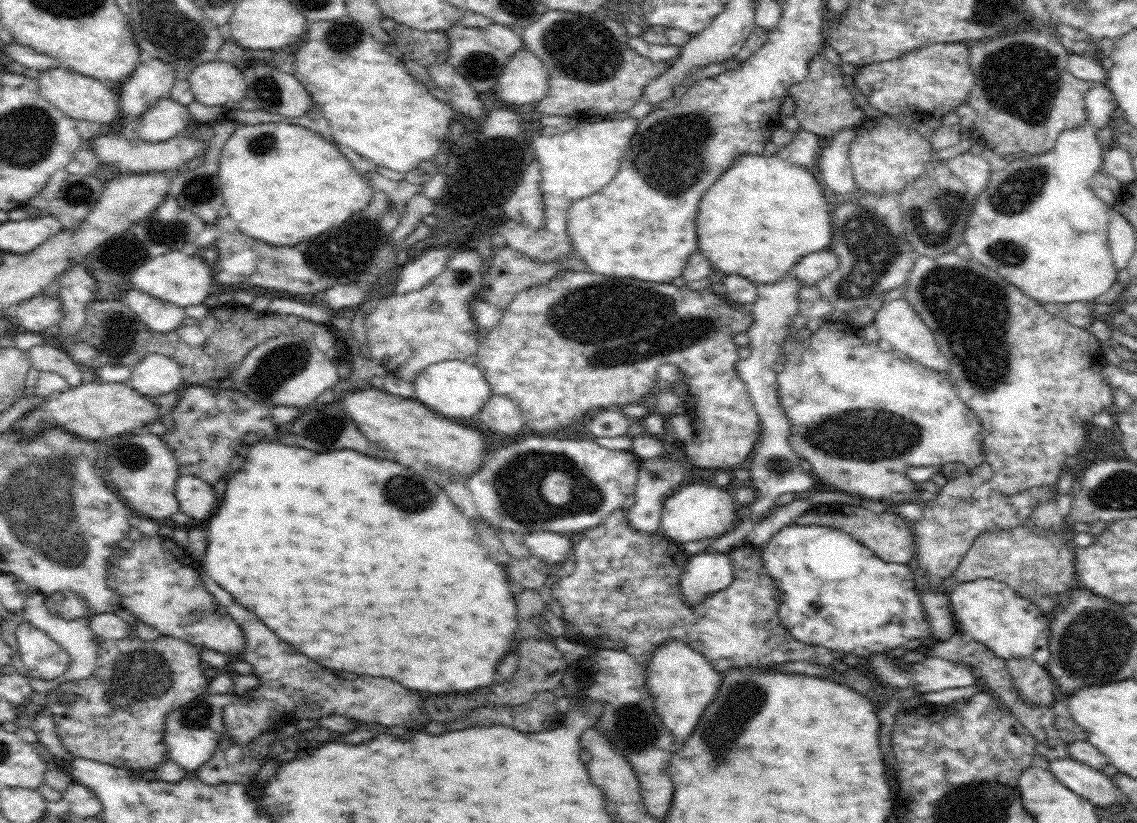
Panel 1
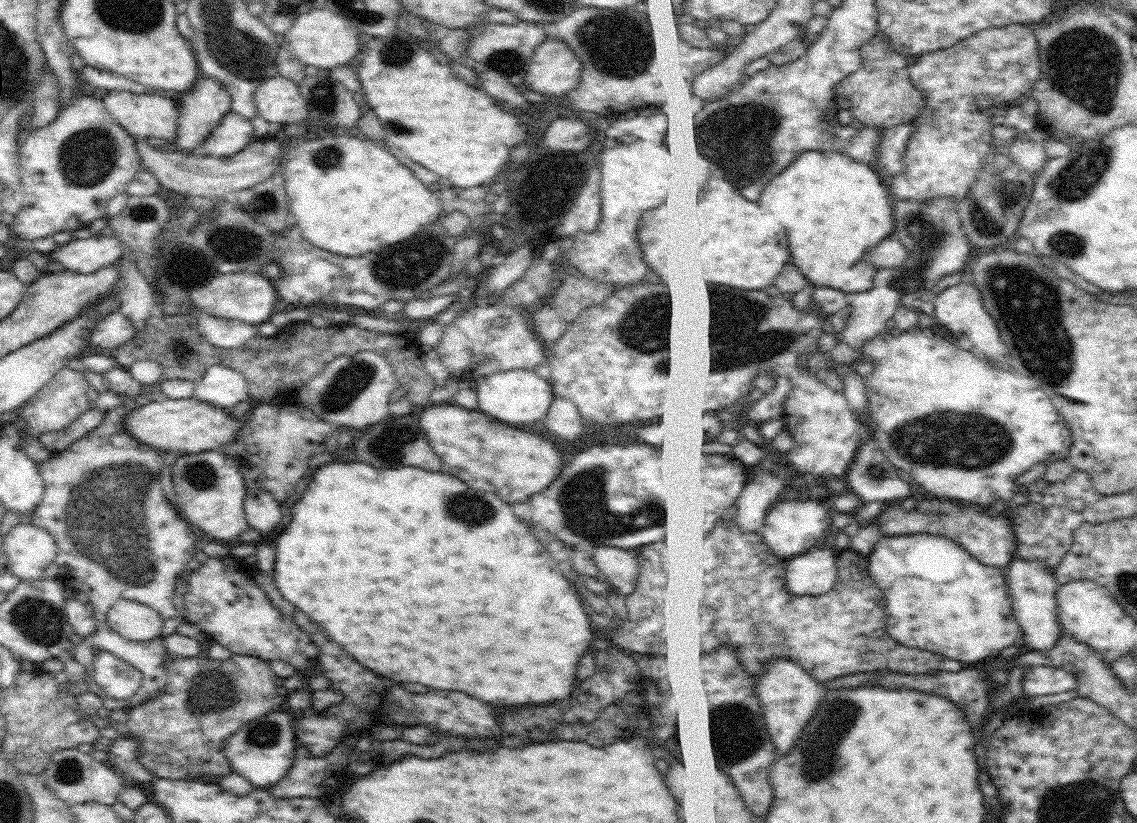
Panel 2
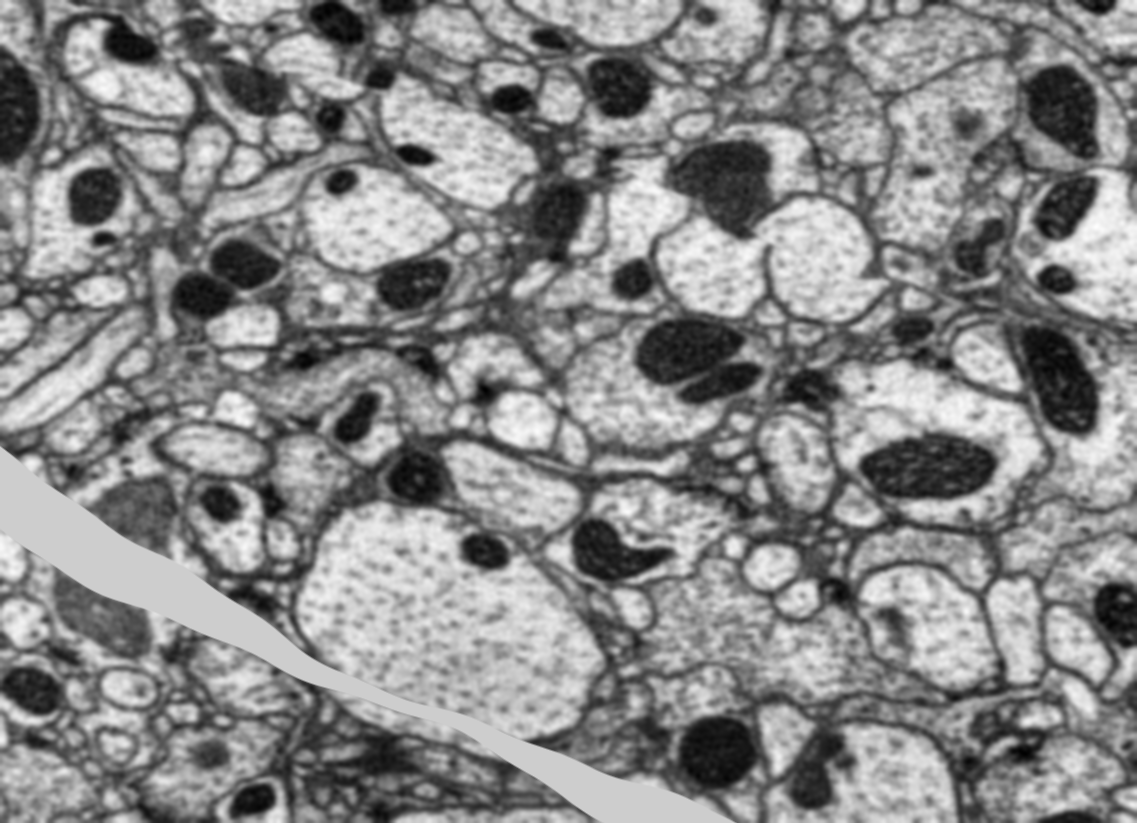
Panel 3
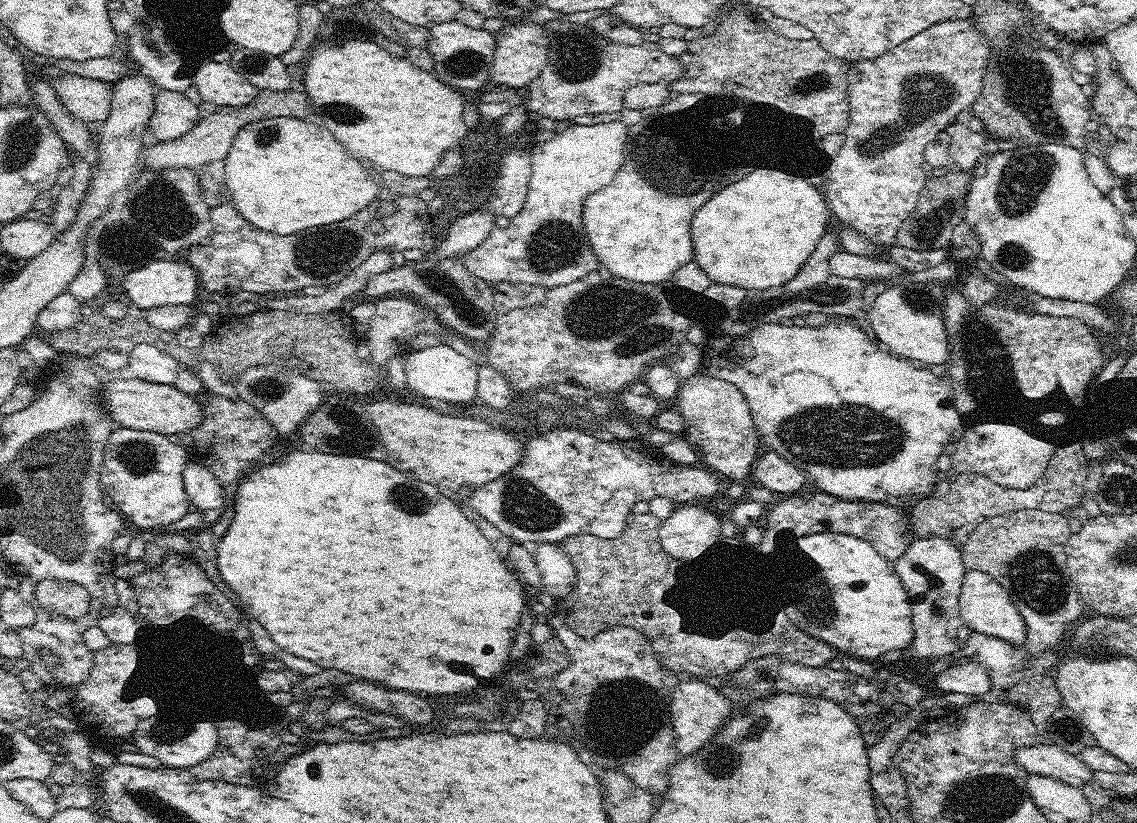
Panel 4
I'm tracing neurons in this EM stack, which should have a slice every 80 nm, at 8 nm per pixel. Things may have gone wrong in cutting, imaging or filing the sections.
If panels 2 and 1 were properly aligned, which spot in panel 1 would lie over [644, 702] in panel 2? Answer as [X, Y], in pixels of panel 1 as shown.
[571, 691]

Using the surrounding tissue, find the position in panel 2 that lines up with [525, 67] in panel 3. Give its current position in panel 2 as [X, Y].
[514, 28]

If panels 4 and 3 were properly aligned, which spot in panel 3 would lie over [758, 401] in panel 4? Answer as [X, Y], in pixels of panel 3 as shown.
[836, 439]

